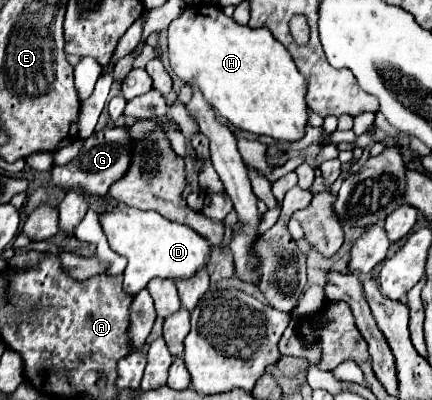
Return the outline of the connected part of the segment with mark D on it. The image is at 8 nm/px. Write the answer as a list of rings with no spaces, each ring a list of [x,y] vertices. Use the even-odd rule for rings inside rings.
[[[114,205],[100,213],[100,223],[110,247],[128,259],[128,267],[124,271],[124,293],[128,295],[138,295],[154,277],[190,279],[210,261],[212,247],[200,233],[192,227],[168,221],[156,211]]]

